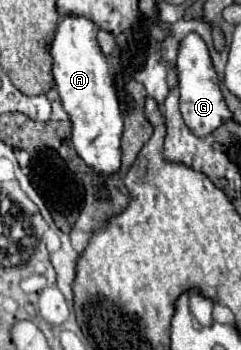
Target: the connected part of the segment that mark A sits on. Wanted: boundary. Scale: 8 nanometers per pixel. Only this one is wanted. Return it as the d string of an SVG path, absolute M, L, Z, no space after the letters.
M62 17L58 23L56 37L52 41L52 59L54 59L54 83L62 101L64 111L68 113L72 121L72 145L76 153L84 159L84 163L92 169L96 177L110 177L120 169L120 137L122 137L122 115L118 107L118 97L112 87L110 67L106 63L106 57L102 55L98 41L96 41L98 29L94 23L82 17Z

